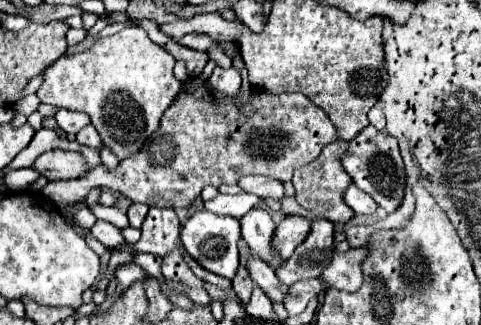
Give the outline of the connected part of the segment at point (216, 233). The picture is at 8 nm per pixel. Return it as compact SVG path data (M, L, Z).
M196 211L180 231L184 249L208 271L232 279L238 269L238 241L240 241L240 221L234 217L220 217L214 213Z

